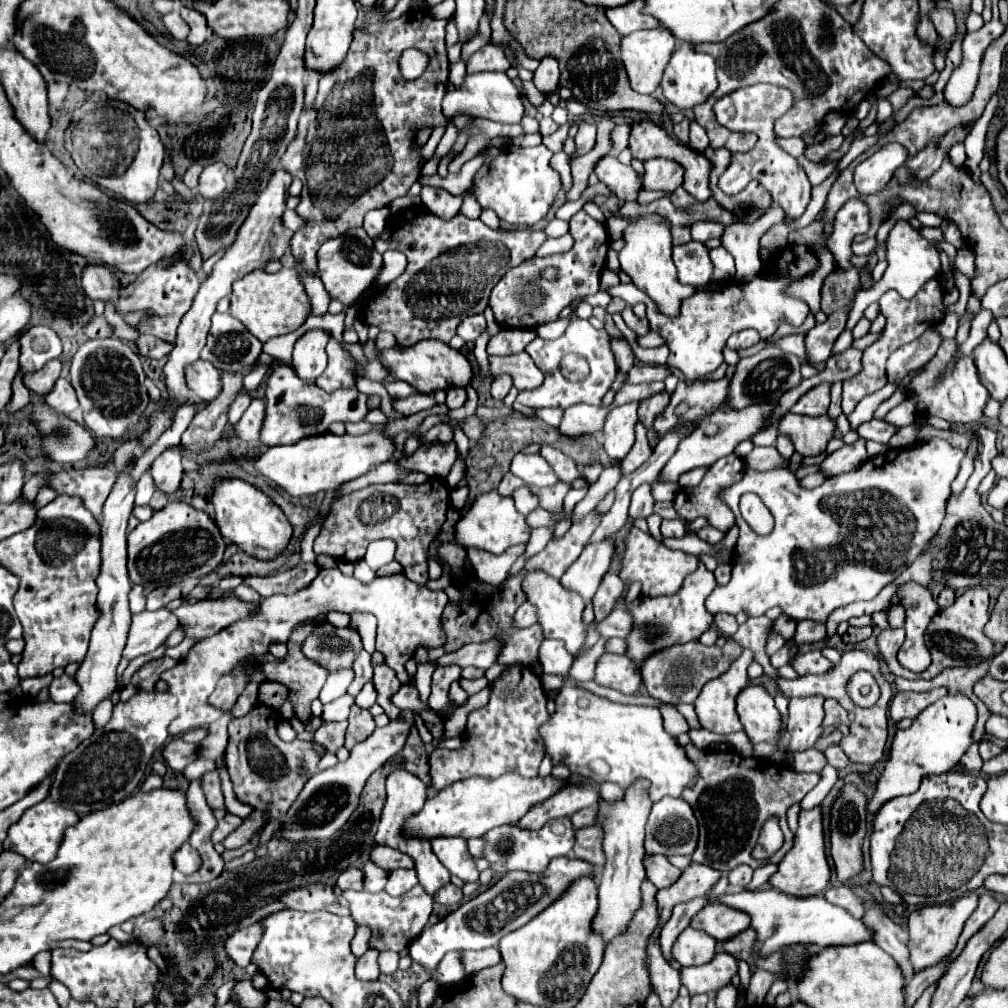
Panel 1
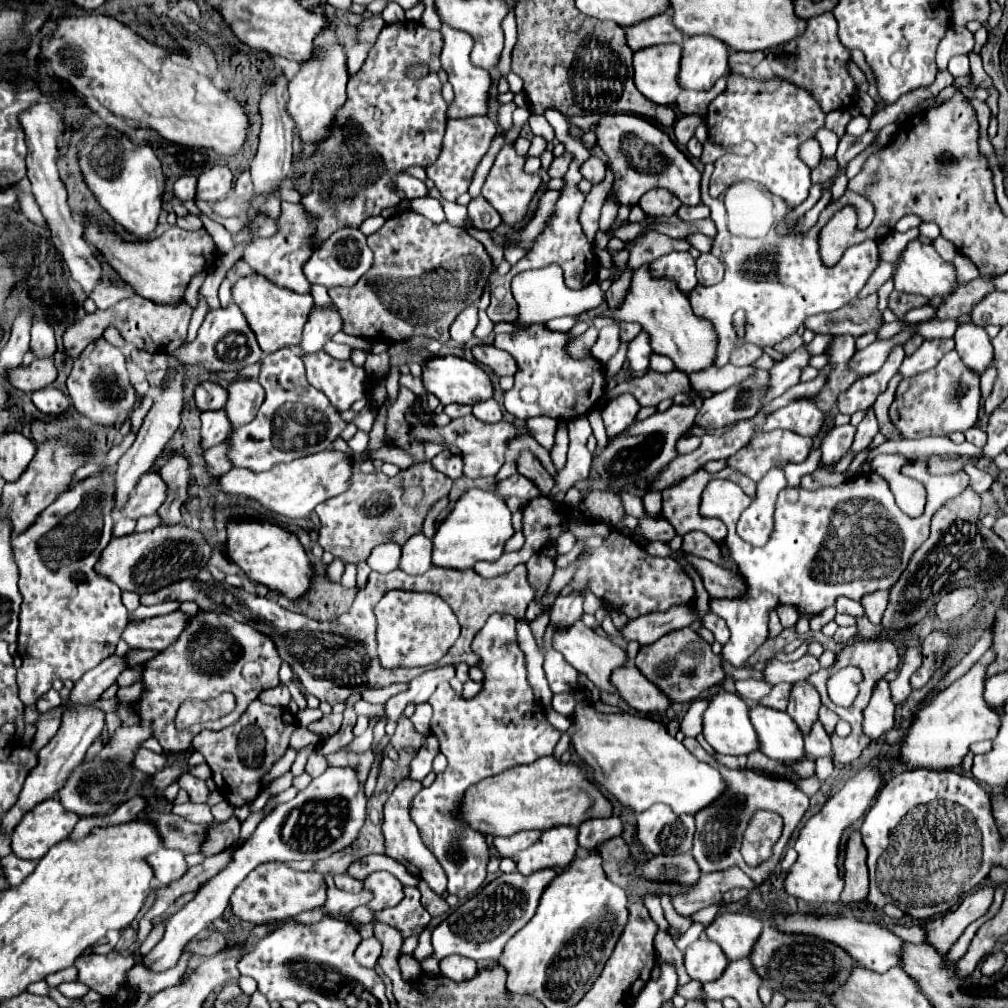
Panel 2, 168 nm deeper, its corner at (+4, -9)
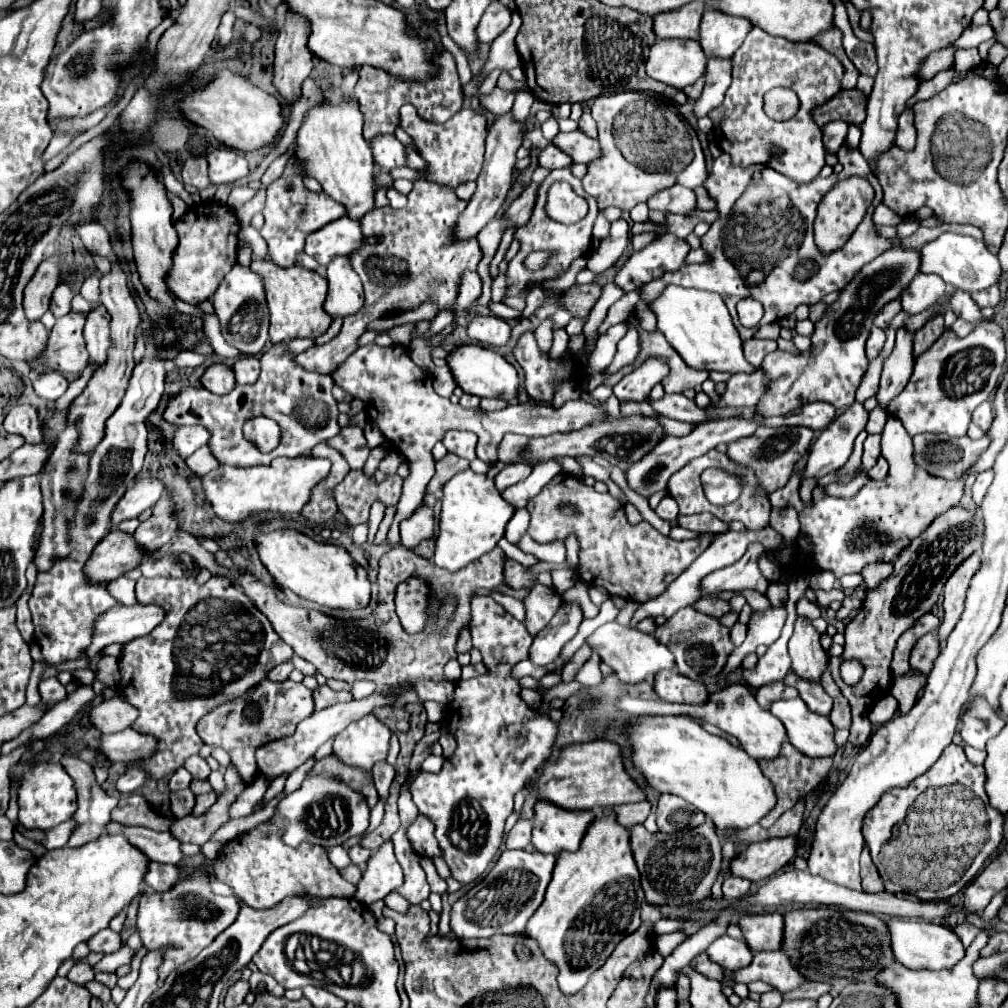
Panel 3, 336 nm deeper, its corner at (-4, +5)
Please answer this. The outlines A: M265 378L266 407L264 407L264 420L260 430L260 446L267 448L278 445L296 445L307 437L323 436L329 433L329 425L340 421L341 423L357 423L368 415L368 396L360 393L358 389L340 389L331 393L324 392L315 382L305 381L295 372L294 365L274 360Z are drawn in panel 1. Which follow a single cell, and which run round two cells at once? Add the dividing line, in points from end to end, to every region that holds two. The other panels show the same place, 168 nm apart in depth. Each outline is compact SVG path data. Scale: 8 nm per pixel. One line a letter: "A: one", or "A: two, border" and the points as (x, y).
A: one

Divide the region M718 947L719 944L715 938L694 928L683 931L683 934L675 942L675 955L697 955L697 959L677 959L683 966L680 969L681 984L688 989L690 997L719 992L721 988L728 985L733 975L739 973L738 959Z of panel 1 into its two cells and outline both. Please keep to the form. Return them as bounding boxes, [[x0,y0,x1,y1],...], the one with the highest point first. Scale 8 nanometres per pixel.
[[675,928,718,967],[680,949,739,997]]

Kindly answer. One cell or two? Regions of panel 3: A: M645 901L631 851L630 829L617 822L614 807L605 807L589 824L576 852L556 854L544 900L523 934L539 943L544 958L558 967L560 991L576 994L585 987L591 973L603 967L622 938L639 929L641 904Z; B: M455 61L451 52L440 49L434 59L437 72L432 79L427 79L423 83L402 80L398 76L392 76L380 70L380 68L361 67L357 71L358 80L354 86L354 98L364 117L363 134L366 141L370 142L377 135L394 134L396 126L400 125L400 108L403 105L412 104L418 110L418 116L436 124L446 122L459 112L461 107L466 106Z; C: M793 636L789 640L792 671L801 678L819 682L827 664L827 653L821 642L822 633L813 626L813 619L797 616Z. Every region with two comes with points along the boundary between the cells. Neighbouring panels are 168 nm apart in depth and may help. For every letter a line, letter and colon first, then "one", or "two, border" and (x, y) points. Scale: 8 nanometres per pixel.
A: one
B: one
C: one

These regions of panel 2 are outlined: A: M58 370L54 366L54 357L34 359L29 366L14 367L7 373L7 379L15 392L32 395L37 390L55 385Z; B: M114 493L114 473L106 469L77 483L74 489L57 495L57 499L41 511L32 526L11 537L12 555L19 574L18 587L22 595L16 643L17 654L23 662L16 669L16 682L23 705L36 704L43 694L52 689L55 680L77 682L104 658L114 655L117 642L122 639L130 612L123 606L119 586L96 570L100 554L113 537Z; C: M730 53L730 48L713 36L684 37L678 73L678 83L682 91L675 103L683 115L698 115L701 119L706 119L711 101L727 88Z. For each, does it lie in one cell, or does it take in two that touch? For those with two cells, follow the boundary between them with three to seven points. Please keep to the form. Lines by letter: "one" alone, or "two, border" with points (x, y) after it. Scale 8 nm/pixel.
A: one
B: one
C: two, border (728, 75), (723, 75), (708, 89), (682, 91)

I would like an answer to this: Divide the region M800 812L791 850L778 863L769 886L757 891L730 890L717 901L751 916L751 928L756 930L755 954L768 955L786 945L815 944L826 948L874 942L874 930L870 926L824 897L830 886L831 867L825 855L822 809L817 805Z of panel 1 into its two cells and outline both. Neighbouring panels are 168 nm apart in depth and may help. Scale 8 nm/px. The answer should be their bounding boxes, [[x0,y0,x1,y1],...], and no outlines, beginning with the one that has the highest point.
[[769,805,831,897],[717,886,874,955]]

